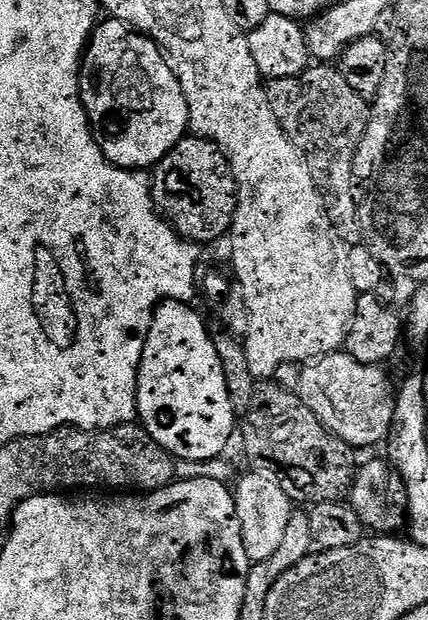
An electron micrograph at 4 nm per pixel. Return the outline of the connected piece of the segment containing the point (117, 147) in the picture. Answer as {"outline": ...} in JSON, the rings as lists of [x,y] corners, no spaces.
{"outline":[[[110,19],[101,20],[92,30],[86,50],[86,69],[92,72],[92,94],[89,97],[87,94],[86,108],[89,118],[99,128],[101,125],[108,136],[108,141],[103,142],[108,160],[121,169],[151,170],[180,142],[176,137],[176,85],[180,78],[162,50],[152,38],[134,29],[124,19],[114,19],[114,29],[110,27]]]}

